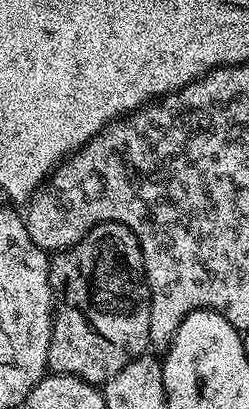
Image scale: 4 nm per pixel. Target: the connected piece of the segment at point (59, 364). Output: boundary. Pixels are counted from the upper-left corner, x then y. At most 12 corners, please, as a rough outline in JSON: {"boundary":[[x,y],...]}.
{"boundary":[[138,239],[51,254],[48,369],[97,387],[149,352]]}

